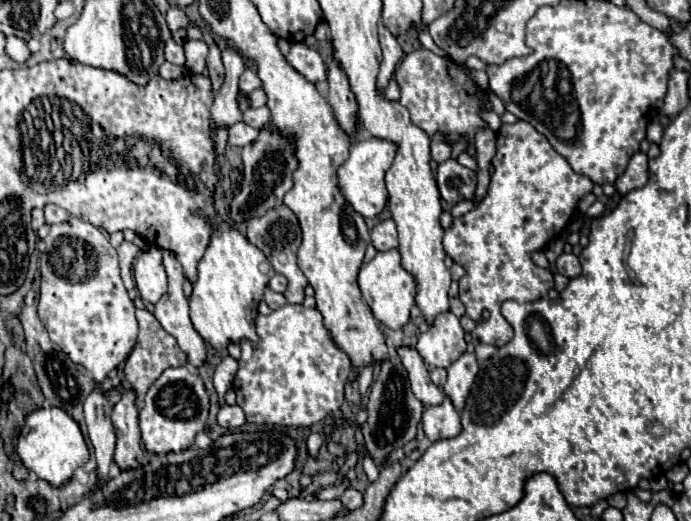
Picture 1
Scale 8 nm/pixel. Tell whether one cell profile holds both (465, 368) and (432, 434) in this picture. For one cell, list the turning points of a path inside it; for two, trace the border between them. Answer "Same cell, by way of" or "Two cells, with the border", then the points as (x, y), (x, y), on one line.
Two cells, with the border (446, 397), (449, 397), (451, 399), (453, 406), (457, 409), (457, 412), (460, 413)

